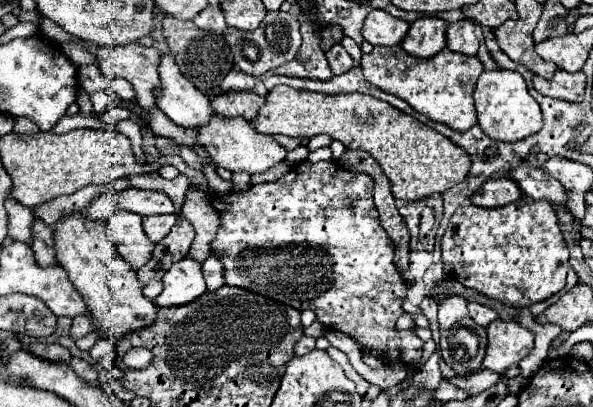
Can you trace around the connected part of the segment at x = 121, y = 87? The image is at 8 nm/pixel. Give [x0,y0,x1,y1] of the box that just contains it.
[109,78,136,101]

